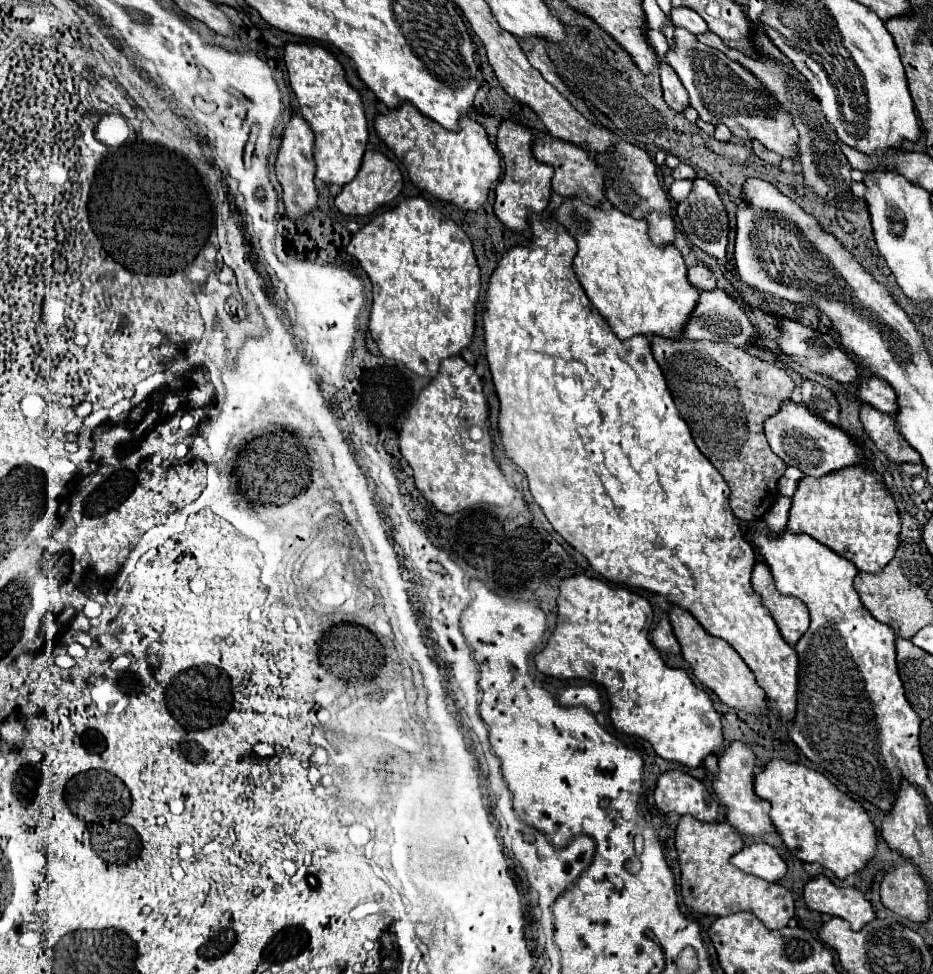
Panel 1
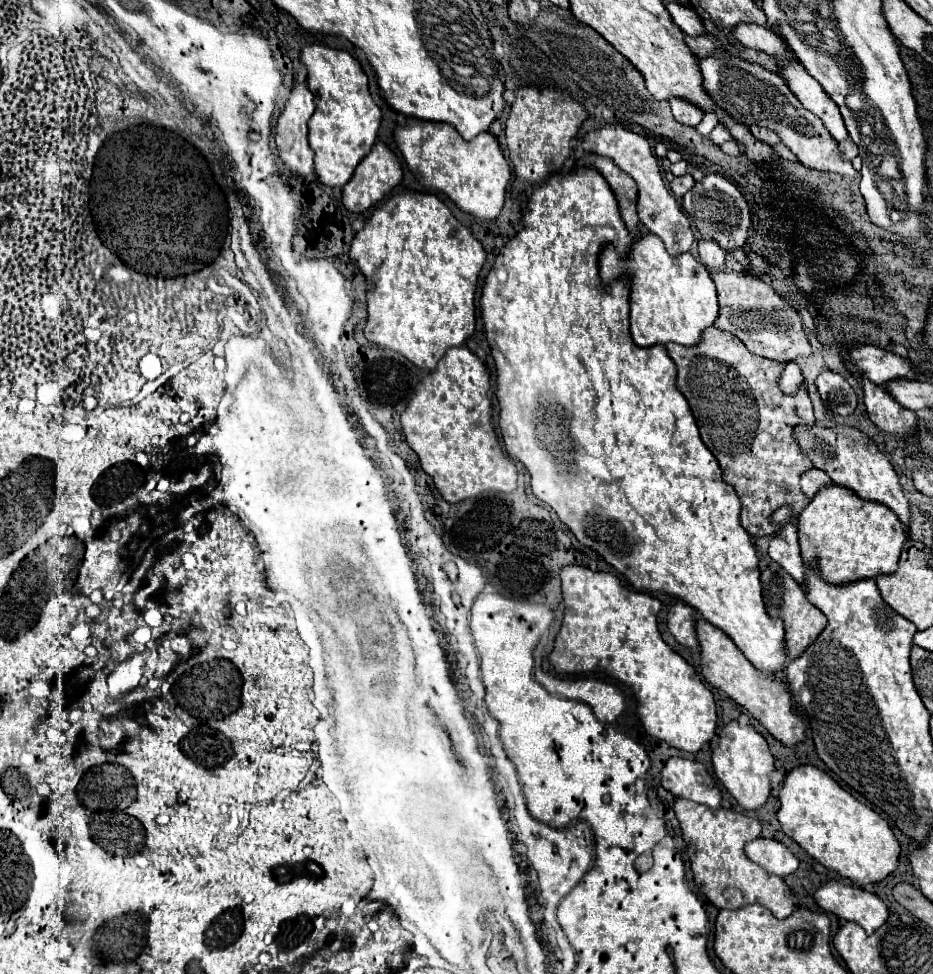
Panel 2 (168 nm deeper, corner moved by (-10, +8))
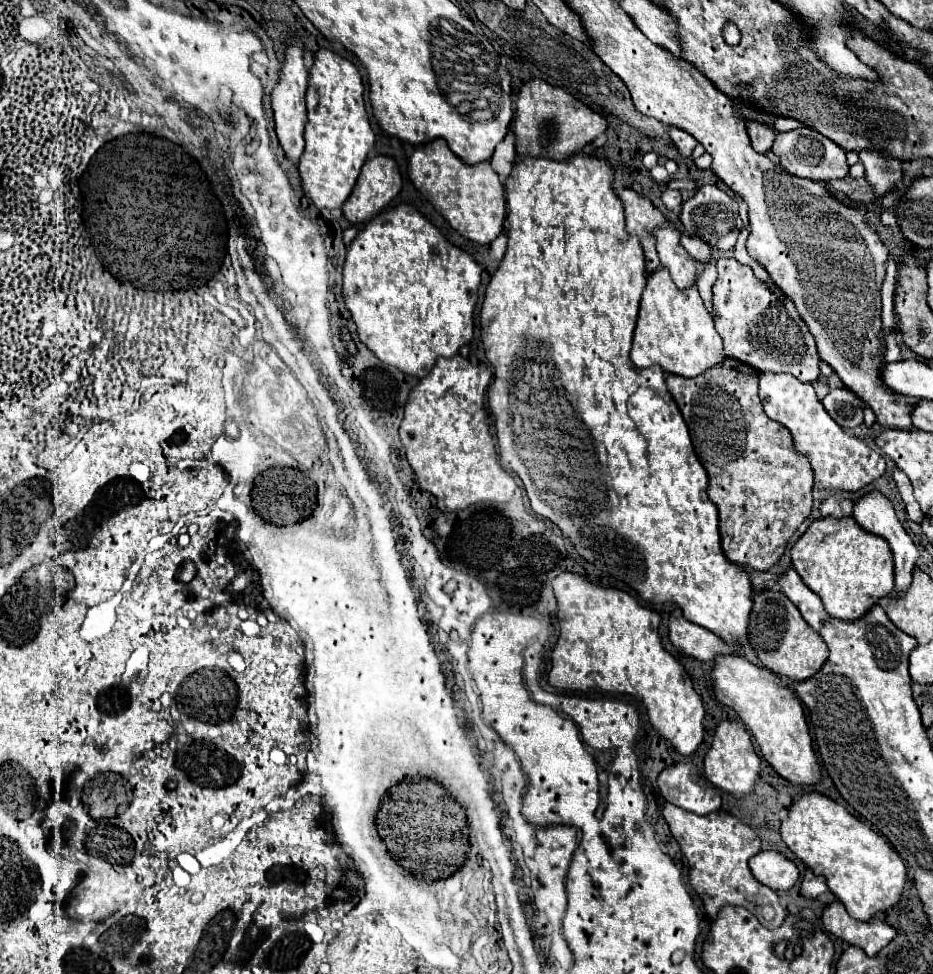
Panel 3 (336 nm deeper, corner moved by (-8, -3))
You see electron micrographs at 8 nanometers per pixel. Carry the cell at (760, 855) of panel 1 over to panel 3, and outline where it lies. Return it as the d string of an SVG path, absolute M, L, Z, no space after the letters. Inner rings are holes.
M760 851L748 865L752 875L774 891L788 891L798 881L798 867L778 851Z

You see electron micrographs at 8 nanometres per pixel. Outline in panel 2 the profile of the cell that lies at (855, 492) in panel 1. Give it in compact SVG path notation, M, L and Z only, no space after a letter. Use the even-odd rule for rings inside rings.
M822 488L798 516L798 542L804 564L814 568L828 584L850 584L864 578L896 572L906 540L900 520L882 504L860 500L852 490Z

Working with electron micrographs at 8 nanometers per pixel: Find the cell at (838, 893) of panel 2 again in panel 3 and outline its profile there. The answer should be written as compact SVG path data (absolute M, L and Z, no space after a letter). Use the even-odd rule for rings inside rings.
M840 901L824 907L822 923L826 931L840 937L842 941L848 941L850 945L864 949L870 957L874 957L882 947L886 947L886 943L896 937L896 929L884 919L872 917L868 921L858 921L846 911Z

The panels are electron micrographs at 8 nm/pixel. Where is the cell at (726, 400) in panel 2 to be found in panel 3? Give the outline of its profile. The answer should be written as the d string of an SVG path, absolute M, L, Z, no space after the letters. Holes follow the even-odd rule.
M728 357L694 379L674 373L666 373L664 377L668 391L678 403L680 413L684 415L684 421L690 429L694 451L708 471L708 497L718 505L722 549L726 557L736 565L750 565L758 571L766 571L780 559L788 539L812 511L814 471L810 467L808 455L798 453L790 431L764 413L758 399L758 371L746 363Z

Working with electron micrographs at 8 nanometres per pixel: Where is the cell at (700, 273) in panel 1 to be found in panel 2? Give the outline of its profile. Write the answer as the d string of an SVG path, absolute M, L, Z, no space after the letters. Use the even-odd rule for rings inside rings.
M700 240L698 254L700 254L702 264L706 264L708 268L716 268L716 270L724 268L724 254L726 252L714 240Z

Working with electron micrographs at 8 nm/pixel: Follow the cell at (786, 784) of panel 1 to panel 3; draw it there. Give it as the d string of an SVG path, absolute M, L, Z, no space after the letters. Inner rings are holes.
M818 791L804 793L788 807L788 815L780 825L780 835L804 865L826 879L830 891L846 905L852 917L866 921L898 903L906 881L904 861L882 835L850 815L834 799Z

